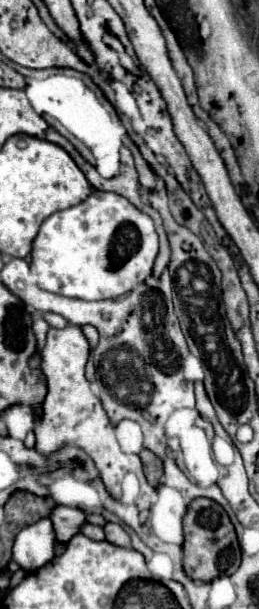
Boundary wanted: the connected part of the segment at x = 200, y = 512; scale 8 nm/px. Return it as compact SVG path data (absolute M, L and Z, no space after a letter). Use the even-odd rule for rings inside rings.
M194 499L184 515L184 573L194 581L232 575L240 567L240 545L226 511L210 499Z

